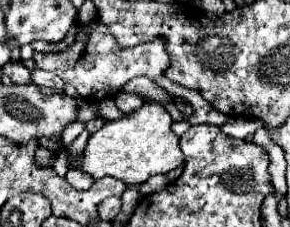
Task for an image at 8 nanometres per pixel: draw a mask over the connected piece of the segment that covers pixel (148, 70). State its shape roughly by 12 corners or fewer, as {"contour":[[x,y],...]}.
{"contour":[[97,20],[47,56],[89,102],[169,66],[163,38],[121,50]]}

